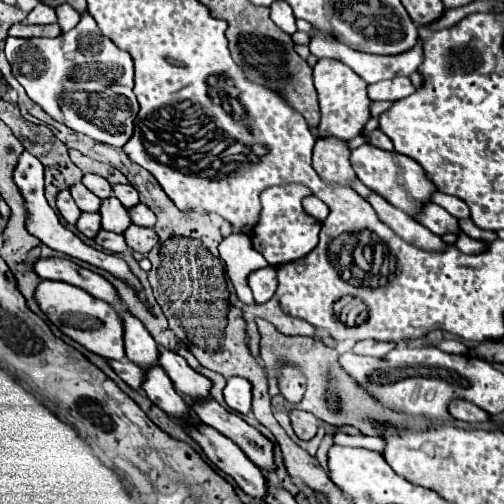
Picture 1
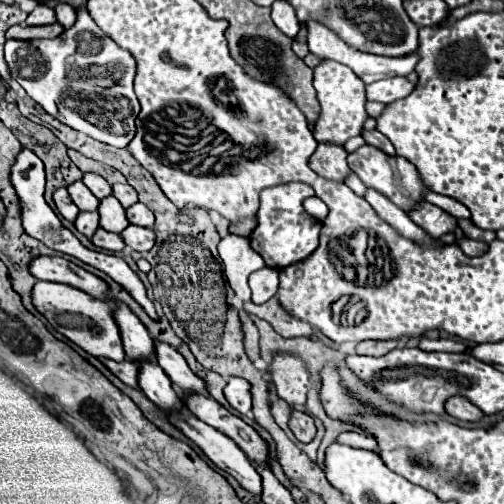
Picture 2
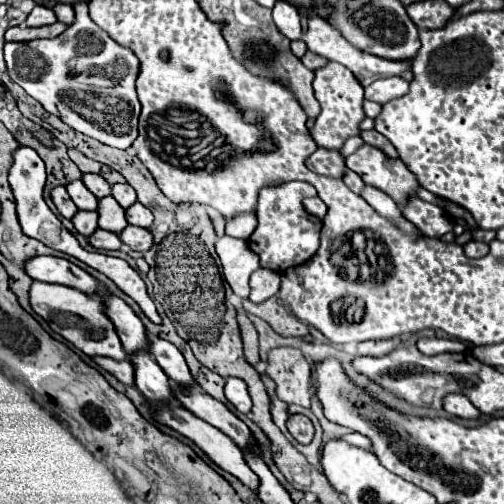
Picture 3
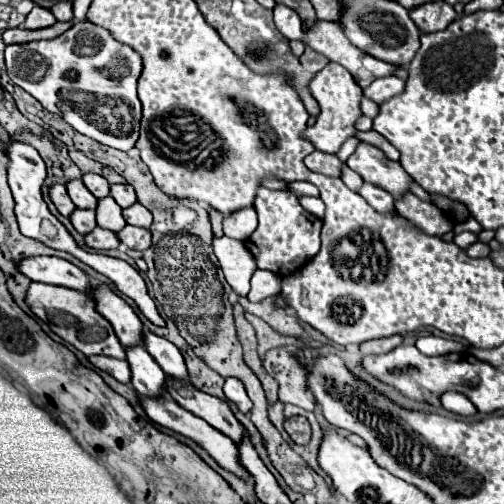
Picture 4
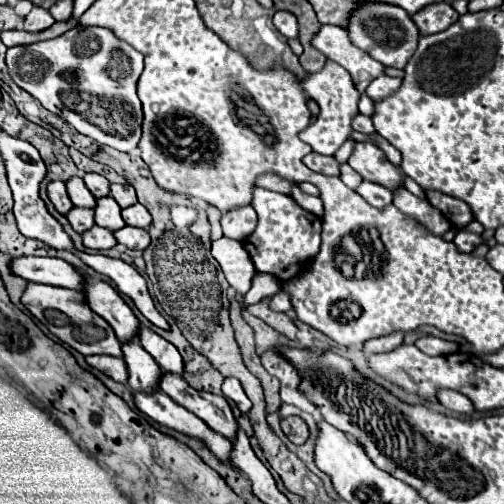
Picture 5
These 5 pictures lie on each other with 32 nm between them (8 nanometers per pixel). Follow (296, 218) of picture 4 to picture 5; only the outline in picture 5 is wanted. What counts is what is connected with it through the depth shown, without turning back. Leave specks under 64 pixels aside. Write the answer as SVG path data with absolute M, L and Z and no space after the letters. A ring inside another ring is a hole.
M254 188L250 204L258 214L258 226L242 244L248 250L256 272L272 274L282 284L296 278L300 272L304 272L310 258L320 250L320 218L310 212L304 214L304 208L300 208L292 196L266 188Z

